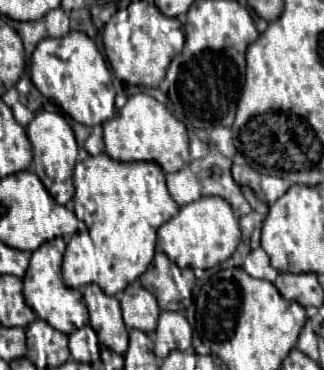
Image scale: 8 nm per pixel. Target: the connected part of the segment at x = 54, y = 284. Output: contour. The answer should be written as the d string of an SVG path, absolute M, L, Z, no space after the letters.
M58 237L44 242L38 250L32 252L30 266L24 274L24 298L26 298L28 306L36 312L38 318L46 320L52 328L56 328L64 334L72 334L72 330L78 330L80 326L84 326L88 322L88 310L86 310L80 290L68 288L62 282L61 266L65 249L66 243Z

